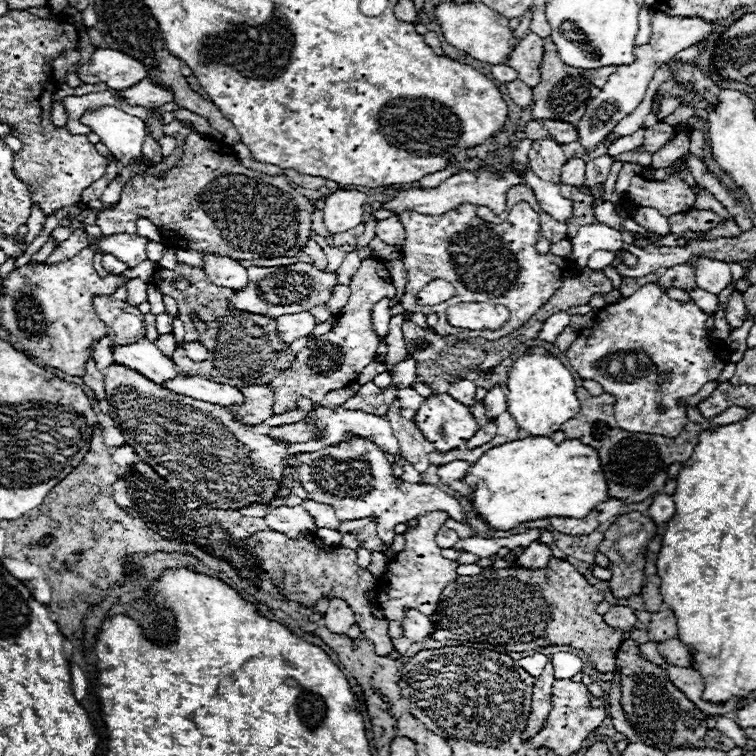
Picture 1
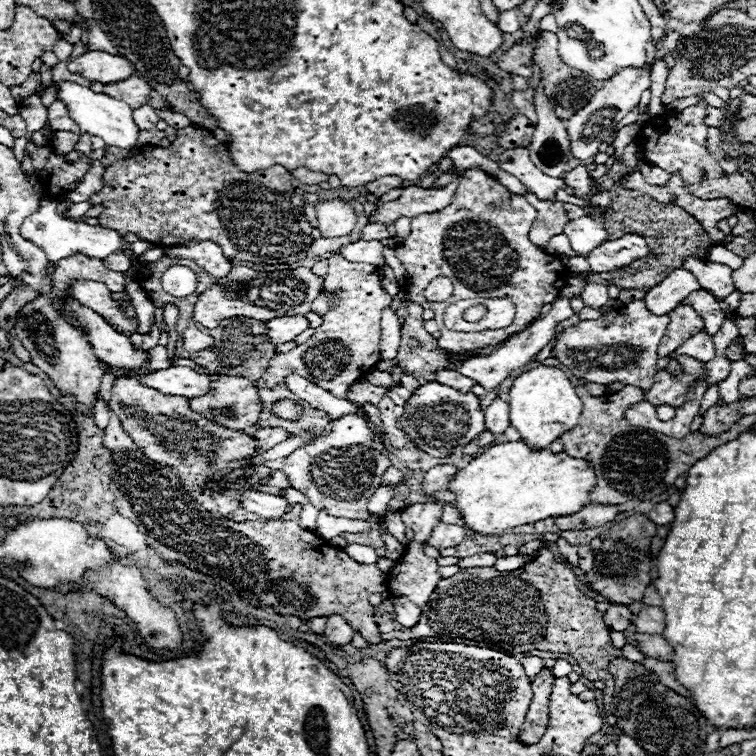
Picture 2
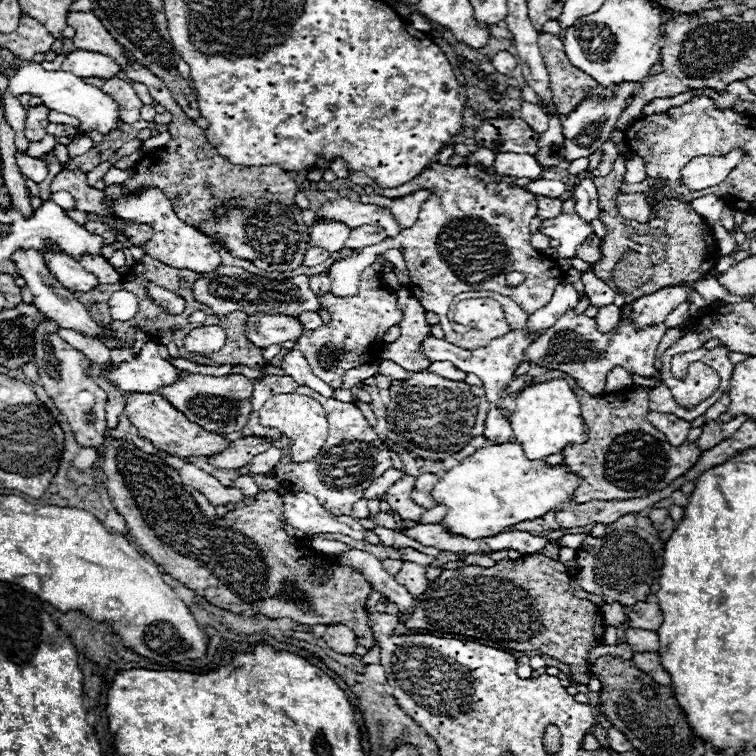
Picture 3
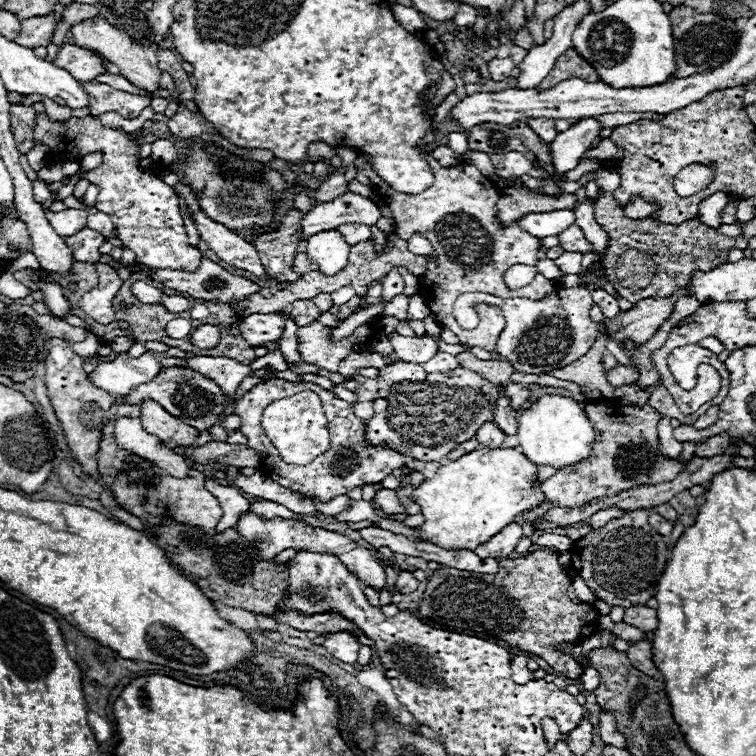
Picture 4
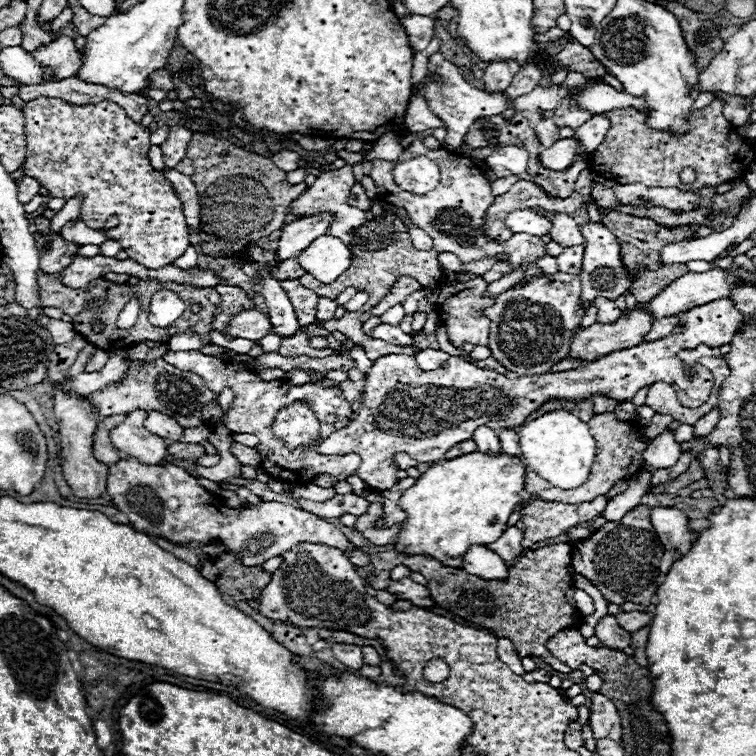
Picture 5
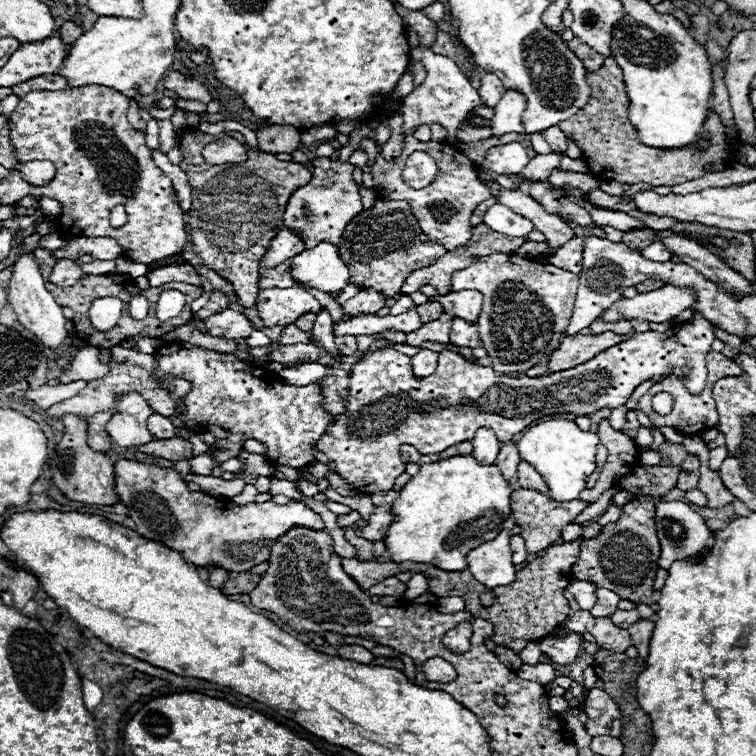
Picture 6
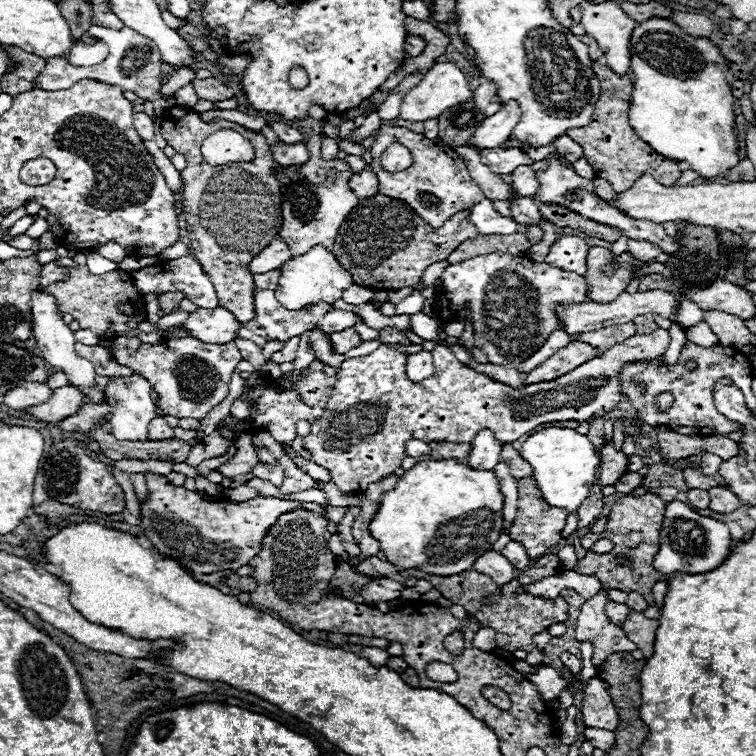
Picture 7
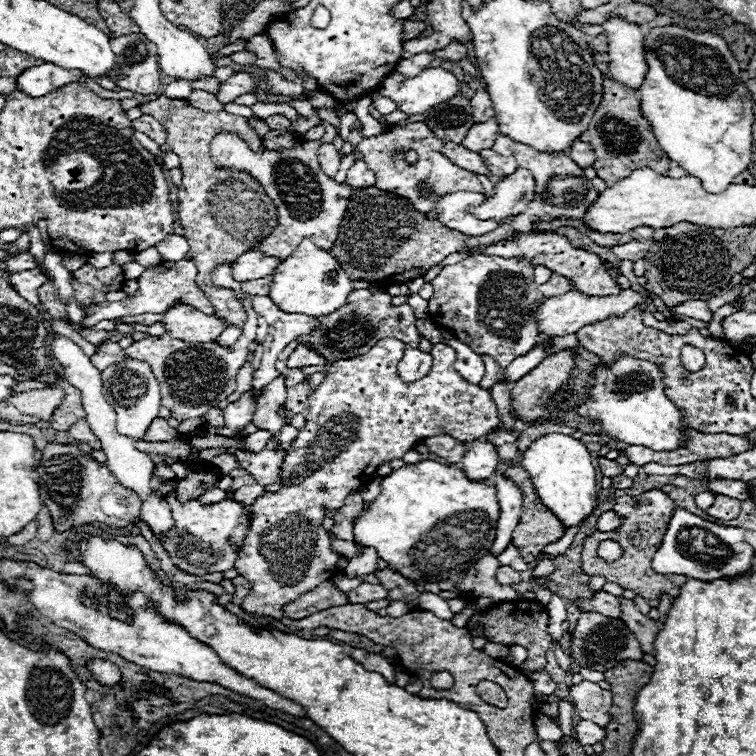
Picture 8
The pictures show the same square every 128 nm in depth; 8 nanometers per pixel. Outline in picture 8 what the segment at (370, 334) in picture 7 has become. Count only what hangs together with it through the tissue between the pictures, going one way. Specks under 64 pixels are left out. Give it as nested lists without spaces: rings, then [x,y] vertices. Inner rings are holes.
[[[304,238],[300,246],[288,258],[284,258],[280,266],[276,266],[268,296],[284,312],[306,314],[306,316],[318,318],[344,306],[350,292],[352,292],[350,278],[340,268],[336,258],[332,258],[330,252],[314,246],[314,242],[308,242],[308,238]]]

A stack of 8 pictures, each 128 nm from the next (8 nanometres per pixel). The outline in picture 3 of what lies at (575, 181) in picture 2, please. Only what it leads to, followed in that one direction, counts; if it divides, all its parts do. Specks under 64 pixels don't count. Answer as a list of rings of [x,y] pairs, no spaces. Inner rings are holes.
[[[584,178],[576,184],[574,188],[574,200],[576,200],[576,214],[592,224],[592,220],[598,218],[598,192],[596,192],[596,186],[592,180]]]

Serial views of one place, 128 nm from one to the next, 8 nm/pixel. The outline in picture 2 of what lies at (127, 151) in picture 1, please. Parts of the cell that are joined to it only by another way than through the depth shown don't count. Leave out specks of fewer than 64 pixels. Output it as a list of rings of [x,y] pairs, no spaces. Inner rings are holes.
[[[70,80],[54,82],[54,86],[58,88],[56,100],[62,100],[66,104],[68,116],[80,128],[78,134],[54,134],[52,142],[54,142],[54,148],[58,152],[70,152],[76,146],[76,142],[80,140],[80,136],[84,136],[84,134],[100,136],[108,146],[118,146],[118,148],[124,148],[124,150],[130,150],[136,144],[140,130],[134,124],[134,120],[132,120],[132,108],[126,102],[116,100],[112,96],[106,96],[102,92],[92,92],[88,86],[80,86],[80,84],[70,82]]]

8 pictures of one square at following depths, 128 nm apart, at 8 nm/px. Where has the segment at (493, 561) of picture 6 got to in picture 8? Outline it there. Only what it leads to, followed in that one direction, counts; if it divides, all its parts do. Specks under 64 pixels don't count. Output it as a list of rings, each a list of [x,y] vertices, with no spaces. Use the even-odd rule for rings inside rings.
[[[500,566],[498,574],[496,574],[496,580],[504,582],[504,584],[518,584],[518,582],[522,582],[522,576],[520,576],[520,572],[512,570],[510,566]]]

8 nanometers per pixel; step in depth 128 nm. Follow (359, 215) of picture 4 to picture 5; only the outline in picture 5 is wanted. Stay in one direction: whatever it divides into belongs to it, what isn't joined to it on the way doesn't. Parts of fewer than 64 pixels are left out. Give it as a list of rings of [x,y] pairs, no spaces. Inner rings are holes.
[[[356,182],[350,190],[350,198],[348,198],[348,204],[350,206],[360,206],[360,210],[370,210],[370,200],[362,188],[360,182]],[[316,214],[312,218],[300,218],[292,224],[286,224],[280,238],[276,240],[274,258],[276,260],[288,260],[298,258],[298,254],[312,244],[318,236],[326,234],[328,224],[332,222],[330,214]]]

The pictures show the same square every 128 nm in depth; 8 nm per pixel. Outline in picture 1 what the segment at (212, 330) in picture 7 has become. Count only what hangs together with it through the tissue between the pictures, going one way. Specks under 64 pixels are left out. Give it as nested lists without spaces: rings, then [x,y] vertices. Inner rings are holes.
[[[298,312],[298,314],[284,314],[276,318],[276,332],[278,338],[286,344],[308,336],[314,330],[316,322],[310,312]]]

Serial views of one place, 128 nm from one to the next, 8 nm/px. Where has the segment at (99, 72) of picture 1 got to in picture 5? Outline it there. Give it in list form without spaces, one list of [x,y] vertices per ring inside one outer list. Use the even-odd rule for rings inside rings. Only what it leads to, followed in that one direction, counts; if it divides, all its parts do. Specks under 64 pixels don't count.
[[[60,36],[52,40],[46,46],[40,46],[30,52],[34,60],[38,60],[42,66],[52,68],[56,78],[70,78],[76,76],[76,72],[82,66],[82,54],[76,50],[74,40],[68,36]]]

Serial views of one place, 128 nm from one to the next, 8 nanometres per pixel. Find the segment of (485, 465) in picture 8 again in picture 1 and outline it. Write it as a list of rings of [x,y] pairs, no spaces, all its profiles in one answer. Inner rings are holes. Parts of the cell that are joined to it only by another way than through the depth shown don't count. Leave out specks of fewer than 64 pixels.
[[[496,386],[496,388],[488,390],[488,394],[484,398],[484,406],[486,406],[486,418],[488,420],[496,420],[502,412],[506,412],[506,392],[504,392],[504,388]]]

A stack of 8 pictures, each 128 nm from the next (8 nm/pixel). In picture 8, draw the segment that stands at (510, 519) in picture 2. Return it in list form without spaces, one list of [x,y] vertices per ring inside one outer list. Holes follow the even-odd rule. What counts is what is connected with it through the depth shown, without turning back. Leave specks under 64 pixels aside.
[[[422,460],[418,464],[406,464],[392,470],[382,478],[378,498],[354,518],[354,542],[376,548],[378,558],[386,560],[392,570],[412,582],[452,580],[468,570],[464,564],[476,562],[488,554],[496,536],[498,514],[500,506],[494,486],[488,486],[486,482],[472,482],[458,468],[434,460]]]

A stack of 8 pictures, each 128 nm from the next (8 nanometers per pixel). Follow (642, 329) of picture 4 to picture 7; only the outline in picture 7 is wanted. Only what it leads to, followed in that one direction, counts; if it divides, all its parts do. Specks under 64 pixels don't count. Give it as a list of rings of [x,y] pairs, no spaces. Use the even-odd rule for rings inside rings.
[[[574,340],[568,346],[564,346],[562,350],[558,350],[552,358],[542,362],[536,370],[528,372],[524,386],[536,384],[536,382],[550,382],[550,380],[574,370],[576,366],[592,360],[594,356],[596,356],[596,348],[592,348],[580,340]]]

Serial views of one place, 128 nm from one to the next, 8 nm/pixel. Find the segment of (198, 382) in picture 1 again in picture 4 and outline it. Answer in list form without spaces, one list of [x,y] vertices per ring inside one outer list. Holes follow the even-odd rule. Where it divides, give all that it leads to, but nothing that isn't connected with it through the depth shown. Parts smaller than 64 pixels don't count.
[[[124,352],[118,354],[112,362],[100,364],[94,372],[88,374],[88,380],[96,388],[106,390],[112,396],[116,394],[126,396],[132,390],[132,386],[148,382],[158,372],[160,372],[160,362],[152,352],[146,352],[140,358],[132,358]]]

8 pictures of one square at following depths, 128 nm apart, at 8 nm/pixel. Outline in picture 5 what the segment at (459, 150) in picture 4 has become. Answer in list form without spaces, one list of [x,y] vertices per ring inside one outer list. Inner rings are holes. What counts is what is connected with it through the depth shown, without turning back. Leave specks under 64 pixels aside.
[[[408,16],[400,20],[410,38],[412,50],[424,50],[434,38],[434,18],[430,16]],[[422,82],[416,86],[418,92],[410,98],[410,104],[406,108],[406,114],[404,114],[404,126],[408,132],[422,132],[431,128],[438,128],[438,126],[444,126],[426,106],[424,98],[420,96],[420,88],[422,88]]]

